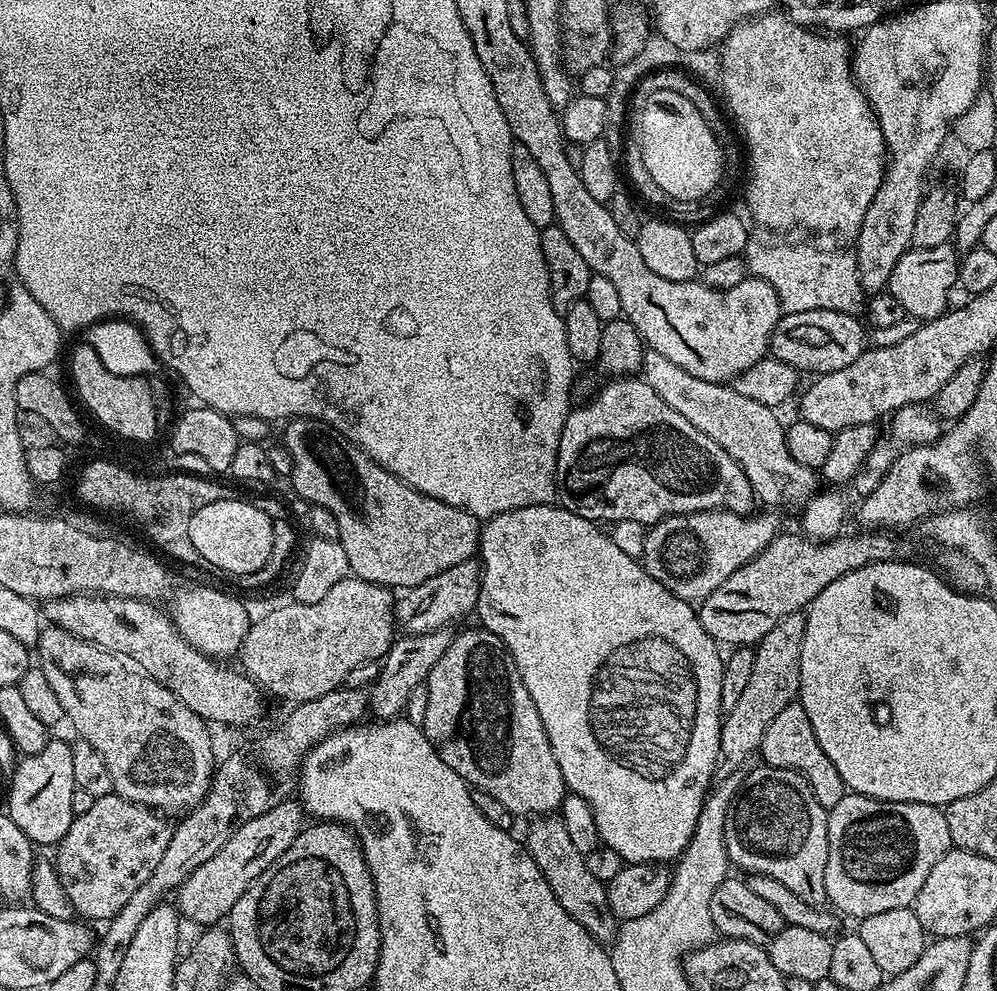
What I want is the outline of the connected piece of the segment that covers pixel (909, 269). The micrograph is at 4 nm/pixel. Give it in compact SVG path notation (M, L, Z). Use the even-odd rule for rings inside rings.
M951 243L929 248L911 247L898 258L898 266L890 274L890 282L886 291L898 298L902 310L909 316L927 322L938 318L949 311L948 299L952 296L960 275L960 261L958 253Z

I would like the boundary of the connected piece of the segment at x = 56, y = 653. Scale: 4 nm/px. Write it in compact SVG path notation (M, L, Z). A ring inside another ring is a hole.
M41 627L40 637L34 647L34 656L35 659L36 656L40 659L37 660L38 667L42 670L42 674L46 674L54 694L58 694L58 702L62 702L62 710L67 723L72 723L73 730L77 732L75 735L79 739L90 742L90 746L94 746L94 750L98 750L98 754L102 754L102 759L105 760L106 766L110 770L112 791L115 795L122 797L123 800L152 808L161 814L173 814L172 812L187 814L204 801L212 785L212 777L218 767L218 755L216 756L215 750L212 749L212 736L208 733L209 725L198 714L194 714L194 710L190 710L190 706L186 706L186 702L182 702L174 693L166 690L166 686L162 686L162 682L154 682L154 678L150 678L150 674L146 670L142 670L142 666L130 662L130 658L107 652L93 644L87 644L82 638L78 638L61 628Z

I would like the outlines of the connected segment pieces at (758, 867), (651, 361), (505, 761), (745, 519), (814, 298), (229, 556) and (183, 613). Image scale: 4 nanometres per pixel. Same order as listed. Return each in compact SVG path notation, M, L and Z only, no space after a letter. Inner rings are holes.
M759 766L745 775L740 789L734 794L734 802L730 802L730 810L726 814L726 850L728 859L753 876L769 876L782 886L794 890L798 898L807 904L823 905L827 901L826 894L826 858L828 857L828 809L814 798L810 786L804 776L798 775L789 768L769 768Z
M648 350L644 353L639 371L642 379L670 406L678 410L690 426L702 430L706 438L714 438L738 466L742 466L742 474L750 478L750 486L758 489L758 500L761 505L774 510L780 508L803 509L809 500L818 492L816 480L818 472L815 468L802 466L790 458L790 450L784 437L786 428L776 415L777 409L762 406L762 402L754 402L754 398L746 398L746 394L738 394L731 383L715 384L702 378L694 378L694 374L686 374L682 366L674 366L670 358ZM760 440L768 440L764 444L764 469L760 472Z
M482 626L475 627L461 636L459 633L446 654L438 658L438 666L430 670L426 681L429 698L422 725L424 733L442 762L446 762L454 774L462 777L465 784L486 790L486 794L498 798L498 802L502 802L513 817L543 818L555 813L566 795L562 770L558 770L558 758L554 758L538 706L534 706L507 646Z
M756 510L747 516L733 512L691 512L668 516L647 529L644 569L670 594L689 602L705 600L734 570L746 566L781 531L775 511Z
M760 234L764 236L760 236L757 238L749 239L747 246L745 246L743 250L743 257L748 261L748 271L751 273L753 277L757 280L765 280L766 282L770 282L770 286L774 286L774 290L778 294L778 298L780 299L781 309L785 313L789 312L801 312L802 310L838 310L842 314L850 314L851 316L855 316L857 314L863 313L866 308L866 293L864 287L862 286L862 282L860 281L860 271L858 270L858 266L856 265L855 255L851 251L848 252L827 252L824 248L815 248L812 244L787 244L786 241L780 240L784 238L773 238L768 234Z
M221 498L203 504L194 518L190 518L190 541L213 569L221 568L247 578L270 560L270 550L274 546L273 520L252 502L232 499Z
M204 584L197 588L184 588L174 596L171 597L173 600L172 608L170 607L172 622L182 638L190 642L190 646L213 658L235 657L239 653L248 633L250 615L238 597L231 596L228 592L219 592L216 588L207 588Z

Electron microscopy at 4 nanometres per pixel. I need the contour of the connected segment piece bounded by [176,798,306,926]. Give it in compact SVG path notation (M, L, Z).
M296 798L278 802L274 810L266 810L266 814L250 818L246 826L238 826L226 846L222 846L222 850L218 850L218 854L214 854L210 862L202 862L202 866L198 866L177 889L176 906L180 914L196 924L204 924L200 926L214 926L223 921L231 912L234 902L289 849L305 827L304 805Z

